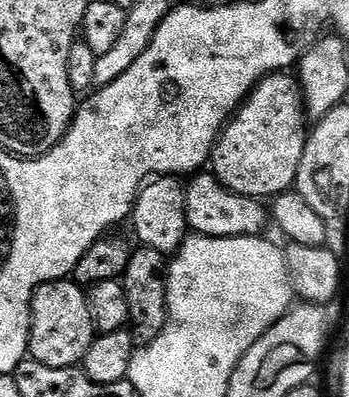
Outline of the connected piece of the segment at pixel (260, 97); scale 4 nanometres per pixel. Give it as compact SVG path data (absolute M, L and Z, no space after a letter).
M285 71L270 73L246 95L245 100L238 105L234 115L227 120L226 127L218 135L218 141L214 143L214 151L210 153L208 161L212 175L223 188L238 196L250 196L253 200L273 198L282 192L291 191L298 183L300 158L304 158L304 146L308 135L306 120L308 121L308 113L299 81Z

